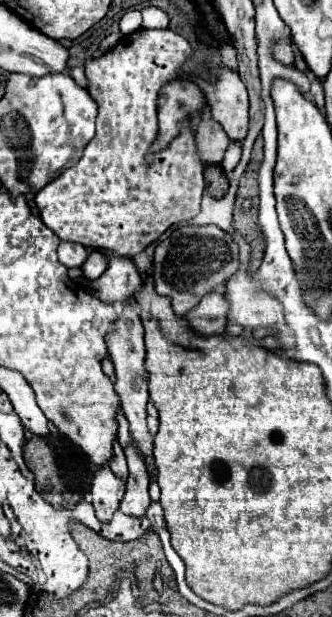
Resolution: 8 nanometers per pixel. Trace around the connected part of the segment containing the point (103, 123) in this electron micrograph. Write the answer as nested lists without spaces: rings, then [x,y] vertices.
[[[139,29],[139,31],[135,31],[135,33],[127,35],[127,37],[123,37],[123,39],[117,43],[117,47],[113,47],[113,49],[107,51],[107,53],[103,53],[101,57],[85,59],[83,69],[85,69],[85,77],[87,77],[87,83],[89,83],[89,85],[87,85],[87,93],[89,93],[89,95],[95,99],[95,103],[99,105],[97,133],[95,133],[95,137],[85,145],[79,163],[73,165],[73,167],[69,167],[69,169],[65,169],[59,177],[55,177],[51,183],[47,183],[47,185],[45,185],[41,191],[37,191],[37,195],[35,195],[35,203],[37,203],[37,207],[39,207],[39,213],[41,213],[43,223],[45,223],[59,239],[63,239],[63,241],[73,241],[73,243],[81,243],[83,247],[109,249],[109,251],[115,251],[115,253],[125,255],[125,257],[135,257],[135,255],[141,253],[149,243],[153,243],[161,233],[165,233],[173,223],[189,221],[189,219],[193,219],[193,217],[199,213],[201,195],[203,195],[201,185],[203,185],[203,189],[205,189],[205,181],[203,181],[203,177],[201,177],[205,165],[203,165],[203,161],[201,161],[201,157],[199,157],[197,143],[195,143],[195,137],[193,137],[191,121],[189,121],[189,119],[183,119],[183,121],[181,121],[181,131],[179,131],[179,135],[177,135],[165,149],[161,149],[161,151],[157,151],[157,153],[153,155],[153,163],[147,163],[147,161],[149,161],[149,149],[151,149],[153,141],[157,141],[157,129],[159,129],[159,123],[157,123],[157,101],[159,101],[159,93],[161,93],[161,89],[163,89],[169,81],[179,79],[181,67],[183,67],[183,63],[189,59],[189,55],[191,55],[191,45],[189,45],[189,41],[187,41],[185,37],[173,33],[171,29],[153,29],[153,31],[149,31],[149,29]]]

